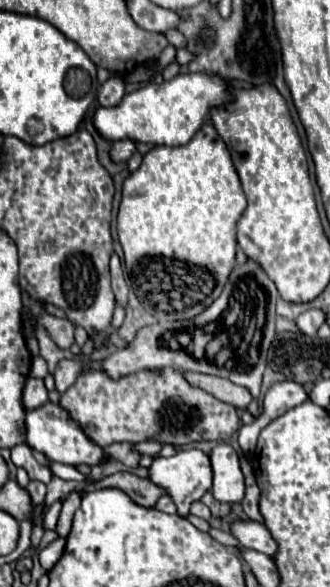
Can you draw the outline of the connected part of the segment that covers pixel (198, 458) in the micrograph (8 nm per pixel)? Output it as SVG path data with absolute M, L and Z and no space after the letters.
M189 449L189 451L179 451L173 457L155 457L153 465L149 467L149 481L153 481L157 487L163 487L167 495L173 499L177 505L179 515L189 515L189 507L193 501L199 501L213 483L213 473L211 473L211 463L207 453L199 449Z

